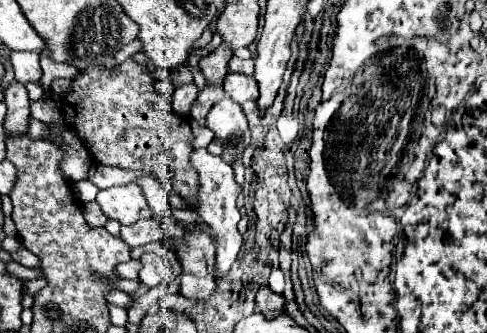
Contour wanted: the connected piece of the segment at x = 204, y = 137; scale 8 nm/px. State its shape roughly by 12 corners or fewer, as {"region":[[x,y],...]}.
{"region":[[191,121],[195,149],[211,143],[213,131]]}

